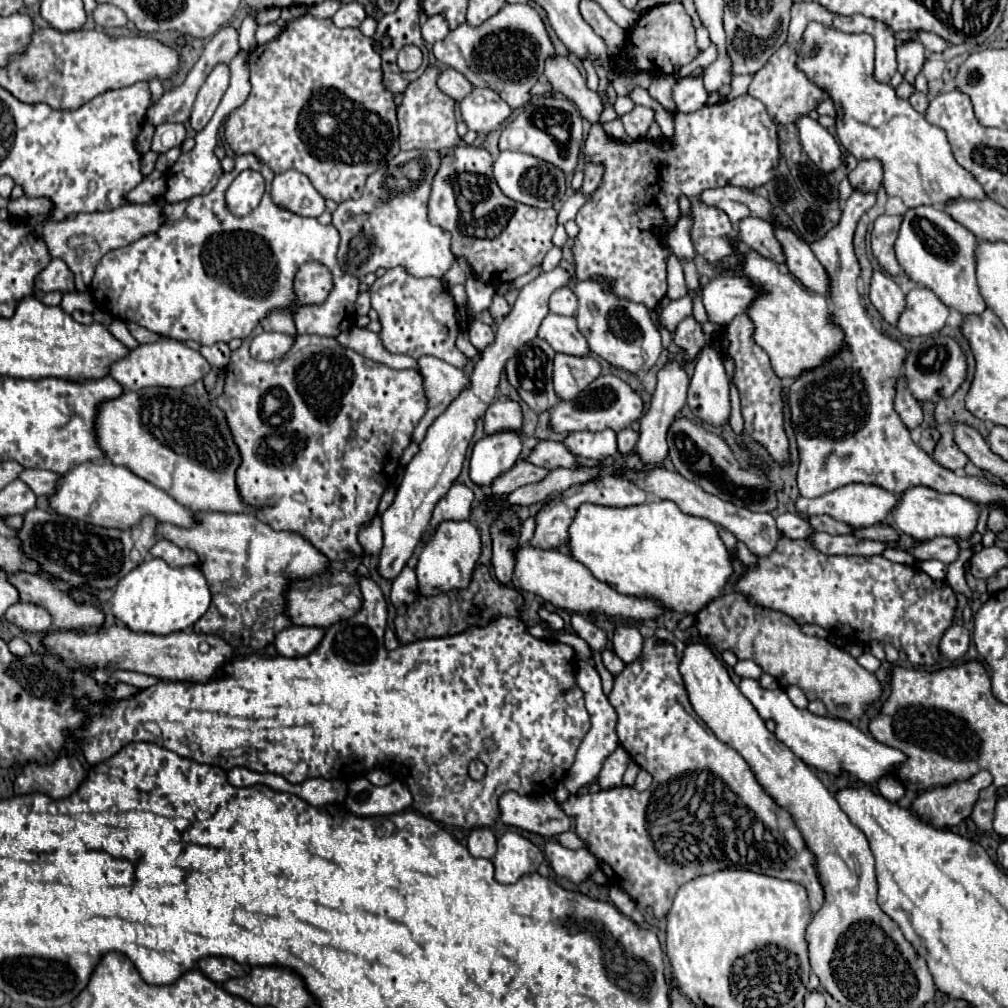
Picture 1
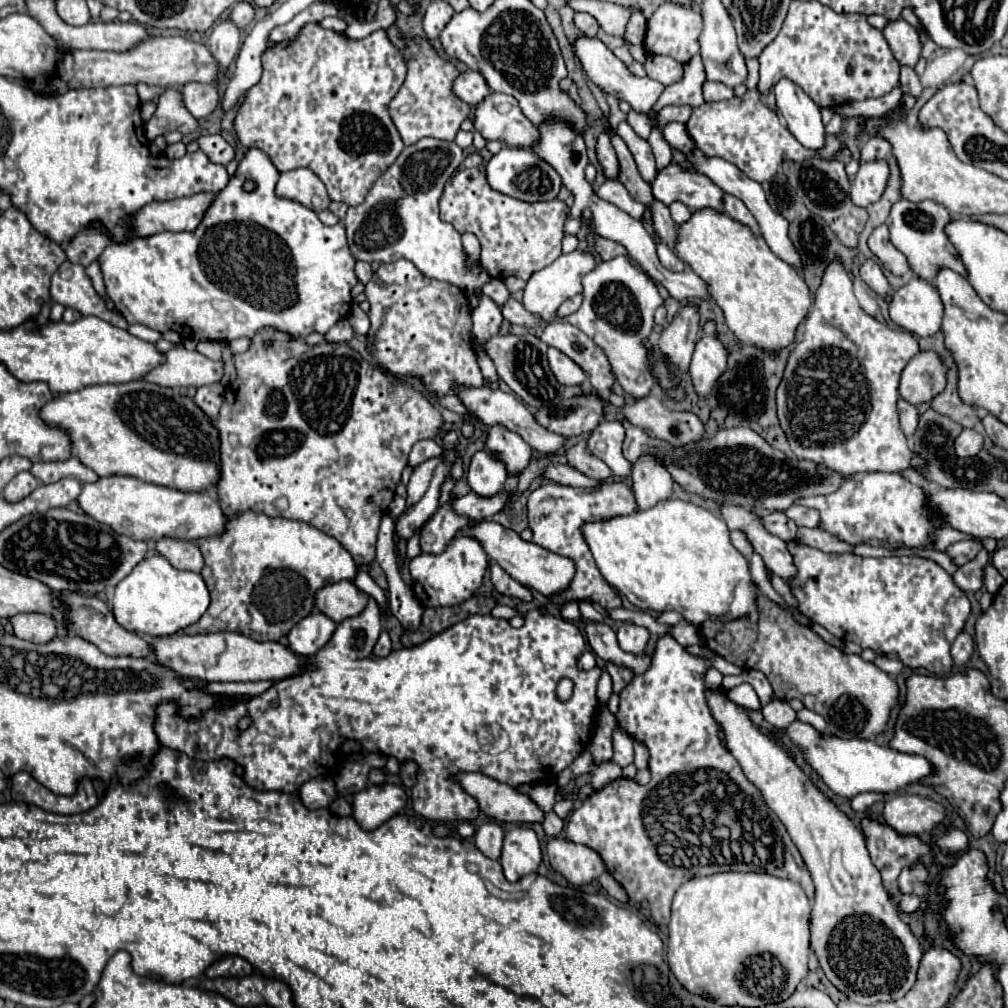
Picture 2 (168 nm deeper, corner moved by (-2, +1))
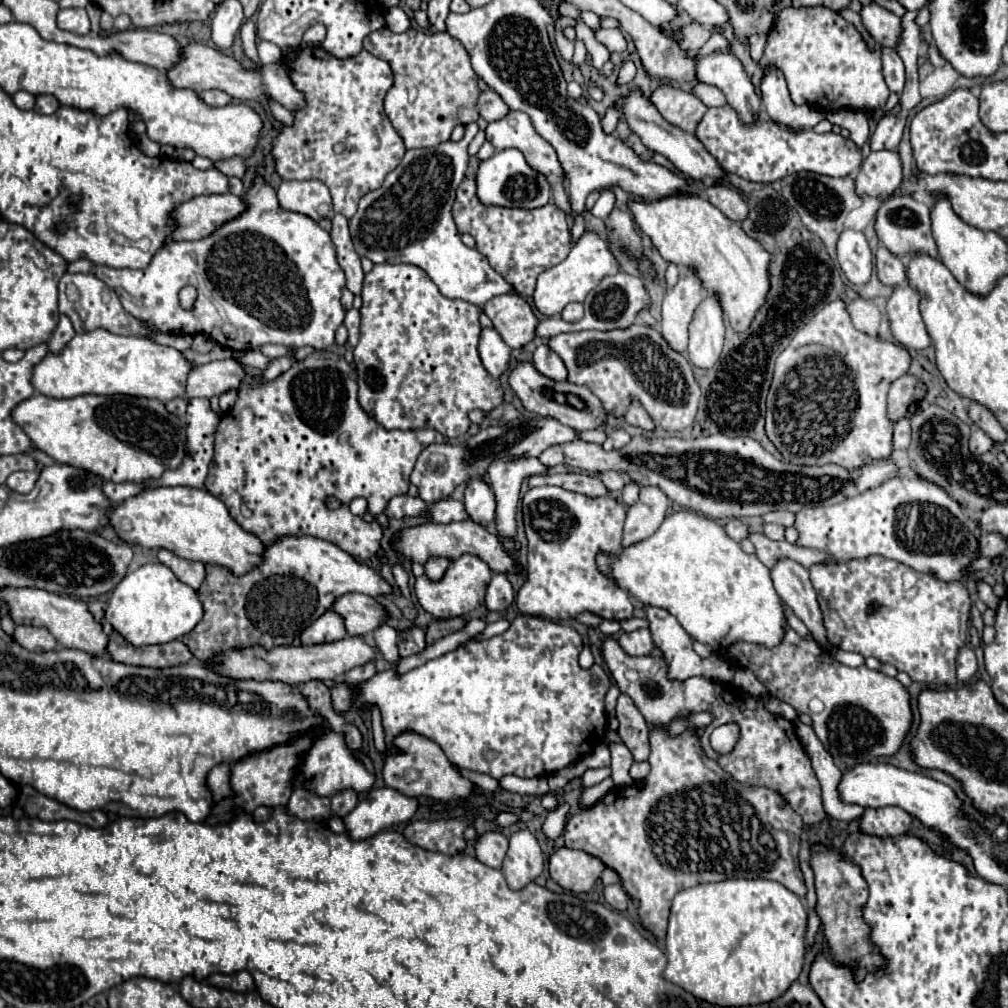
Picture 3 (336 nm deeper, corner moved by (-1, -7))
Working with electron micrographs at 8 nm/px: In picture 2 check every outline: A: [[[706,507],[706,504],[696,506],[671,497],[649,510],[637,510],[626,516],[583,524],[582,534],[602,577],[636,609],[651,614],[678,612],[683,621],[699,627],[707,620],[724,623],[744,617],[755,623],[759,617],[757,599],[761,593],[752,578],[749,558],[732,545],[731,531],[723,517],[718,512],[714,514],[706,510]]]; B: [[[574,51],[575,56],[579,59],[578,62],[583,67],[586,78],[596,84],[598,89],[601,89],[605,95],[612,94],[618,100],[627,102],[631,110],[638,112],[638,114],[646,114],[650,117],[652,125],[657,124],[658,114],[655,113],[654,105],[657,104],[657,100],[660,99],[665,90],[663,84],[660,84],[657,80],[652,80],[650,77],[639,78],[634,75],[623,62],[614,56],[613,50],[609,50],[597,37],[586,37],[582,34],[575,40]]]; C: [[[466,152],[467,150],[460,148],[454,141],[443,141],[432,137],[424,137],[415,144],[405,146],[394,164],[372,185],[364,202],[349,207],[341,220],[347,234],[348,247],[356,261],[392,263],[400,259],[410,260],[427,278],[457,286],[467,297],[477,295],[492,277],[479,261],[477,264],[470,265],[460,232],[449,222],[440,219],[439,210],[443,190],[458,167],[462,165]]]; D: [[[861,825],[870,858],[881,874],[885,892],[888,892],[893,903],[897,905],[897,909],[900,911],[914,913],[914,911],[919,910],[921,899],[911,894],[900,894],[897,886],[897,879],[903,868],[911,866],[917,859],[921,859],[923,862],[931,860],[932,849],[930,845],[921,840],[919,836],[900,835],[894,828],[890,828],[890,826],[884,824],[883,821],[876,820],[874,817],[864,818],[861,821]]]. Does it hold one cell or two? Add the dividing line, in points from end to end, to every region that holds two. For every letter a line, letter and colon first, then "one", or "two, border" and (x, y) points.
A: one
B: one
C: one
D: one

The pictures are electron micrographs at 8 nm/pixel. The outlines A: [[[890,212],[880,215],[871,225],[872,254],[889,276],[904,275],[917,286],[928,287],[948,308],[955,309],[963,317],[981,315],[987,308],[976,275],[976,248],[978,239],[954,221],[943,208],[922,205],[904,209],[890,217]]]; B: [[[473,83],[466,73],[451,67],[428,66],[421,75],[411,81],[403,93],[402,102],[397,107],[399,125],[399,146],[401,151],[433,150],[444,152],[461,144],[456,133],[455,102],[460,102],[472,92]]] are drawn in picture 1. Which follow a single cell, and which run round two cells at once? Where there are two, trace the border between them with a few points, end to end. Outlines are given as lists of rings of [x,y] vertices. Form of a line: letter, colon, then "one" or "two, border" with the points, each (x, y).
A: two, border (902, 212), (894, 244), (897, 262), (902, 274)
B: two, border (441, 67), (436, 84), (455, 101)

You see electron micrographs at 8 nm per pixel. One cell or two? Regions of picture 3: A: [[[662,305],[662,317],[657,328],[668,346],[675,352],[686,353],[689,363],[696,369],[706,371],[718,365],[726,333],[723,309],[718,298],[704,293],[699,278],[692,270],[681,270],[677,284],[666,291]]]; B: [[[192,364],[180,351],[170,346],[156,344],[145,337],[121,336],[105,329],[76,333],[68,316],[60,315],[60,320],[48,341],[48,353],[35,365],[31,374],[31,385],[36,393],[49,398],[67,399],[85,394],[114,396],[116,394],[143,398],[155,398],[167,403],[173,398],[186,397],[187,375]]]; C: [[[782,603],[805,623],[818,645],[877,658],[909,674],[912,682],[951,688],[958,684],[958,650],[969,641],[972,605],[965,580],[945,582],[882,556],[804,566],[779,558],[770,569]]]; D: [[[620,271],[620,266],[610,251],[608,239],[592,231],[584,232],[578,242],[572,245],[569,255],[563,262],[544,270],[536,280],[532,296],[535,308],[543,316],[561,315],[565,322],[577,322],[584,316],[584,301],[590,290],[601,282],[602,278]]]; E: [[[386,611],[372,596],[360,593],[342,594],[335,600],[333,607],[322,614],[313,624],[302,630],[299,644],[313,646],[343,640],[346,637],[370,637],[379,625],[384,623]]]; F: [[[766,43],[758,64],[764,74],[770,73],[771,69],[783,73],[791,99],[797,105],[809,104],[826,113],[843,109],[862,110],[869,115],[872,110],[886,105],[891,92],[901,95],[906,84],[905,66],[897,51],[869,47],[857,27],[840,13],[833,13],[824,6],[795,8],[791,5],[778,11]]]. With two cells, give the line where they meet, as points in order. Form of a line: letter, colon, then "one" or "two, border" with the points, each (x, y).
A: two, border (706, 295), (694, 310), (688, 325), (687, 353)
B: two, border (76, 333), (58, 352), (48, 352)
C: two, border (807, 566), (812, 588), (821, 604), (821, 624), (824, 627), (825, 636), (832, 647)
D: two, border (583, 303), (578, 301), (569, 303), (560, 314)
E: two, border (330, 610), (341, 618), (344, 630), (348, 636)
F: two, border (882, 48), (882, 73), (886, 86), (891, 91)

